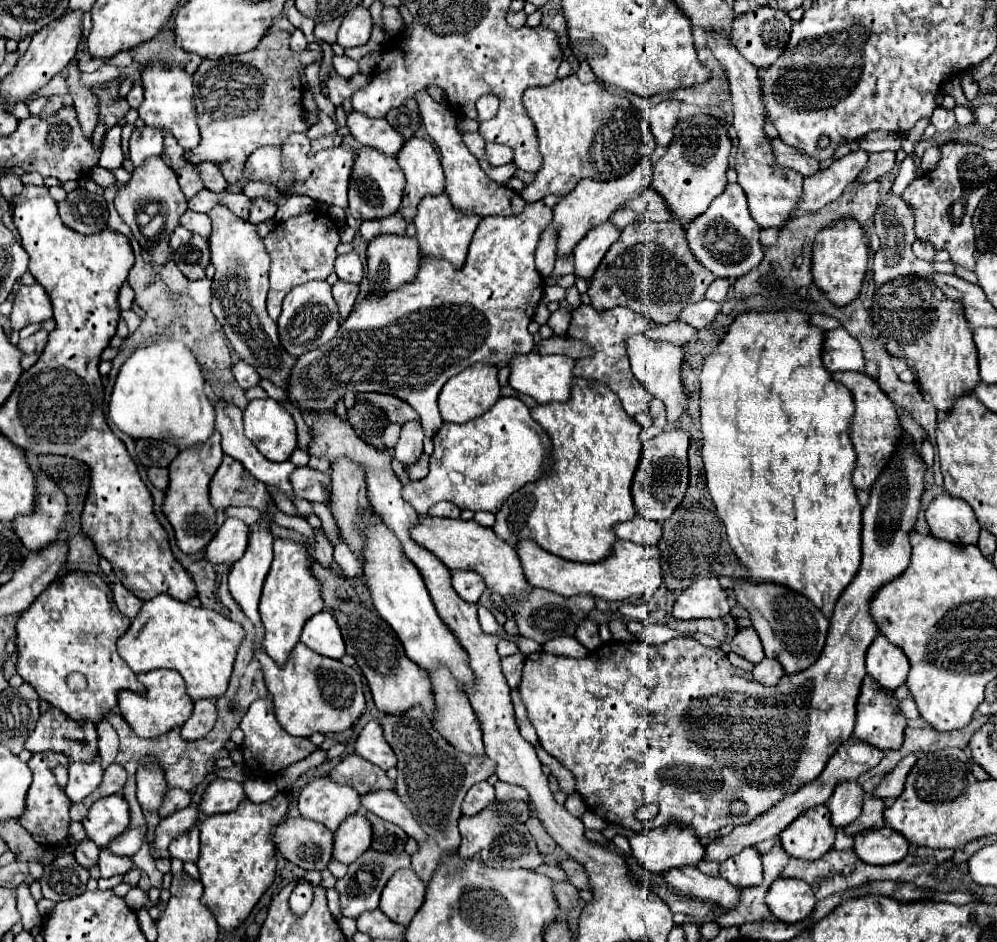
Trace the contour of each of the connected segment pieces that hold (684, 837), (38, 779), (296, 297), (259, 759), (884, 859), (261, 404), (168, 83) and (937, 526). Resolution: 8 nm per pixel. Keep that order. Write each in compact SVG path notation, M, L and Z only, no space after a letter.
M667 825L661 829L635 833L629 843L639 863L653 873L697 865L705 855L701 839L695 837L695 833L691 833L685 825Z
M35 753L31 757L31 761L27 763L29 769L33 771L33 783L29 787L29 795L27 795L27 811L25 815L19 819L19 823L33 835L33 839L39 843L39 845L45 845L45 847L57 847L61 841L65 841L69 837L69 823L71 823L71 817L69 817L69 807L71 807L71 801L69 797L65 795L63 789L59 789L57 781L55 781L55 775L53 775L53 767L57 763L63 763L63 765L69 765L69 759L61 753Z
M309 281L309 283L297 285L295 289L291 289L287 297L283 299L283 311L281 311L281 317L277 319L281 345L293 357L299 357L331 341L339 329L339 323L341 319L339 319L337 305L333 301L331 287L327 285L327 281Z
M263 697L257 699L255 703L251 703L249 711L245 713L241 725L239 725L245 733L245 741L243 741L243 757L247 767L257 769L257 771L279 771L285 769L305 757L309 757L317 745L313 745L309 739L299 739L299 737L291 737L275 719L273 713L273 699L271 697Z
M891 827L867 829L855 835L855 853L871 865L887 865L901 861L909 851L909 841Z
M275 399L249 401L243 413L245 435L269 461L281 463L297 449L293 417Z
M149 63L149 65L143 65L141 85L145 89L145 99L137 111L139 111L139 117L145 121L145 125L161 131L171 131L185 151L195 149L199 143L199 127L195 117L195 97L193 97L191 75L173 63Z
M943 493L931 501L931 505L925 511L925 517L927 517L933 537L937 537L937 539L945 539L945 541L959 543L959 545L975 545L979 539L981 527L975 521L975 511L963 499L955 499L951 495Z

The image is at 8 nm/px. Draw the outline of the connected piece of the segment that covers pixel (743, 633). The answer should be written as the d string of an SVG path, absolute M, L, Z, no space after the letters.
M741 627L739 631L737 631L737 635L733 637L733 641L731 641L731 649L737 653L737 655L741 655L741 657L745 657L747 661L751 661L751 663L759 663L759 661L763 661L763 647L761 647L761 641L759 641L759 635L755 633L755 629L751 629L751 627Z

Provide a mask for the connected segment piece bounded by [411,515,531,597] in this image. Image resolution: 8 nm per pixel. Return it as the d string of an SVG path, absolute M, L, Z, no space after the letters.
M419 515L419 525L415 525L415 529L411 529L411 537L415 537L415 541L419 541L419 545L423 545L425 549L429 549L429 553L433 553L435 557L439 557L439 561L443 561L443 565L447 565L449 571L475 571L483 577L485 585L493 591L499 593L501 597L519 597L525 591L531 589L531 585L527 583L523 569L521 569L521 561L515 553L515 549L511 545L507 545L505 541L501 541L493 529L479 525L477 521L463 521L463 519L445 519L445 517L431 517L431 515Z

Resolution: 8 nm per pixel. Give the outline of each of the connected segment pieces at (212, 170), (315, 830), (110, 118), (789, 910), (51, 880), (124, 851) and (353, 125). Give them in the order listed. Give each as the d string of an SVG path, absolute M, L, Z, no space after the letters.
M203 163L203 165L197 165L199 173L201 173L201 179L205 183L205 189L209 191L215 191L215 193L223 193L227 191L227 181L225 177L219 173L219 167L215 163Z
M303 817L277 823L273 827L273 843L287 861L309 871L323 871L333 853L333 833L325 825Z
M117 79L111 81L111 83L107 83L107 85L109 85L109 89L97 89L97 87L93 87L93 93L101 99L101 113L99 115L107 123L107 129L109 129L109 127L121 123L131 107L127 105L125 99L117 101L117 103L111 103L111 97L117 95L117 89L119 89L117 87Z
M779 877L773 881L773 885L767 891L765 897L771 913L783 921L783 923L797 923L809 917L809 913L815 907L815 893L811 893L811 887L805 885L805 881L799 881L795 877Z
M71 853L59 855L51 865L45 867L41 877L43 897L55 903L67 901L75 895L85 893L89 881L89 871L81 867Z
M127 829L121 833L107 849L113 851L115 855L135 855L139 851L139 845L143 843L143 829Z
M351 111L347 115L347 125L351 135L361 145L379 149L387 155L397 155L397 151L403 147L405 139L385 119L371 119L365 113Z

